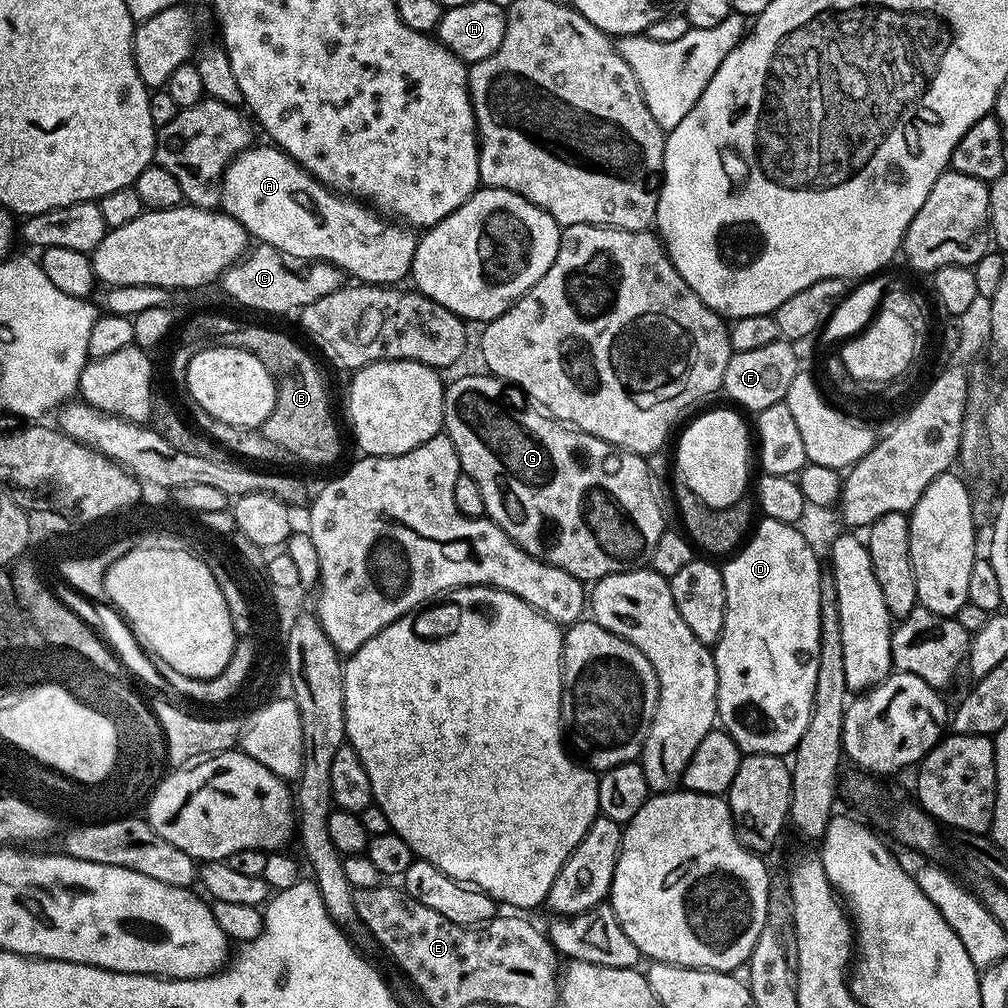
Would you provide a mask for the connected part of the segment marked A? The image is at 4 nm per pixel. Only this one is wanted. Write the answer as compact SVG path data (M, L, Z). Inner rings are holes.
M253 146L238 153L228 163L228 168L224 171L224 184L220 187L223 211L235 218L248 231L253 241L274 246L293 261L333 264L361 284L396 286L401 283L403 276L405 279L411 273L418 239L411 227L400 222L389 222L367 203L332 191L321 180L315 180L283 150L275 146L267 147Z

